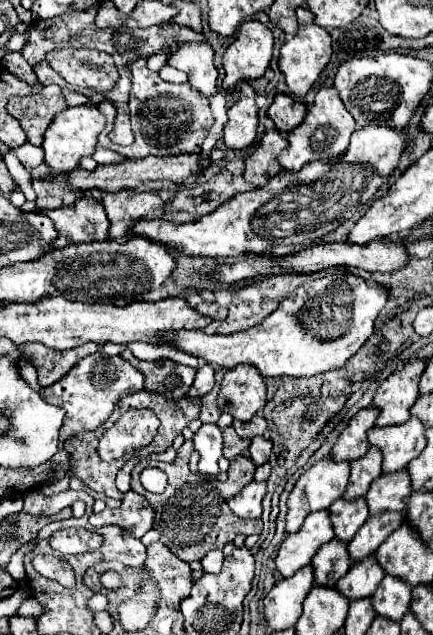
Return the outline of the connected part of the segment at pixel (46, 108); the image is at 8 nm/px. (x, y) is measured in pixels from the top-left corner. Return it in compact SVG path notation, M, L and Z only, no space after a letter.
M51 84L45 86L41 92L37 94L29 94L25 100L29 100L29 110L31 110L31 120L29 124L23 124L23 130L27 134L27 140L33 146L41 146L43 142L43 132L47 130L47 126L51 124L51 120L55 118L55 114L63 112L67 108L67 102L61 94L61 88Z

